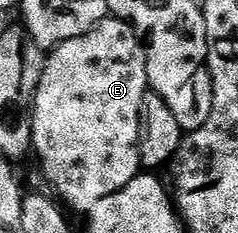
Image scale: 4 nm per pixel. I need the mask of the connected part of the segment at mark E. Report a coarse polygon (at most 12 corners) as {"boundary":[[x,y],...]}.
{"boundary":[[109,16],[47,55],[32,150],[87,212],[142,172],[145,43]]}

